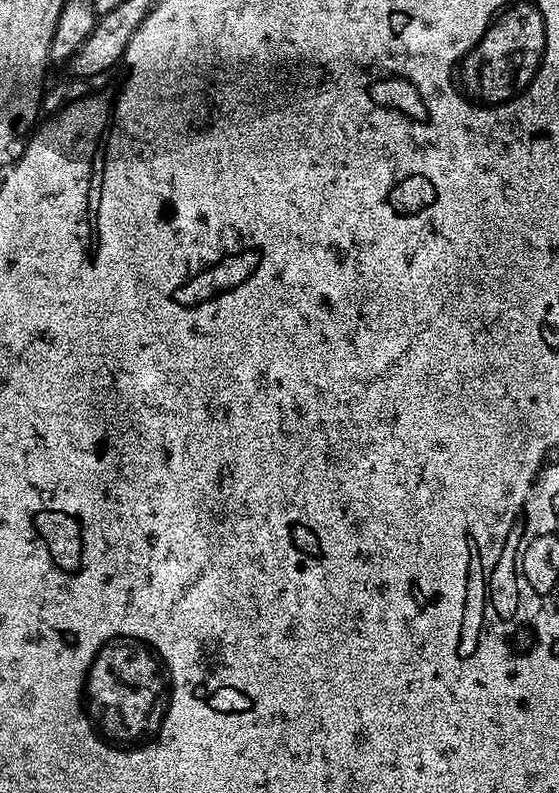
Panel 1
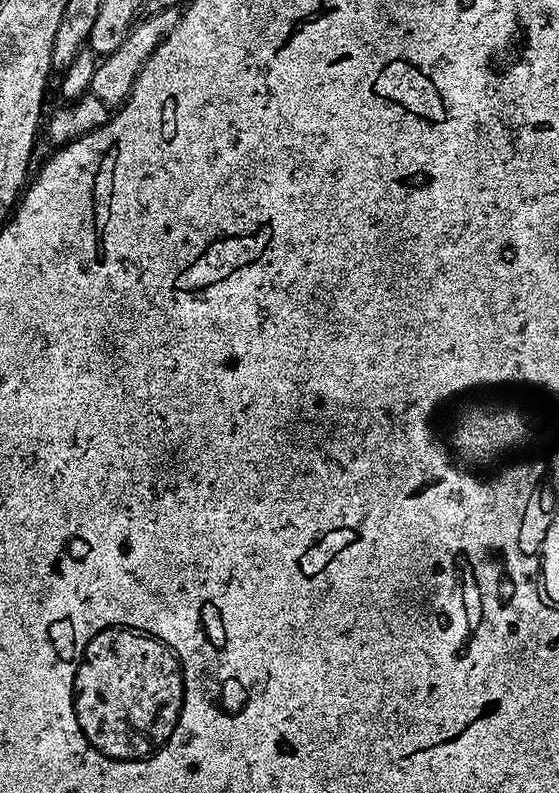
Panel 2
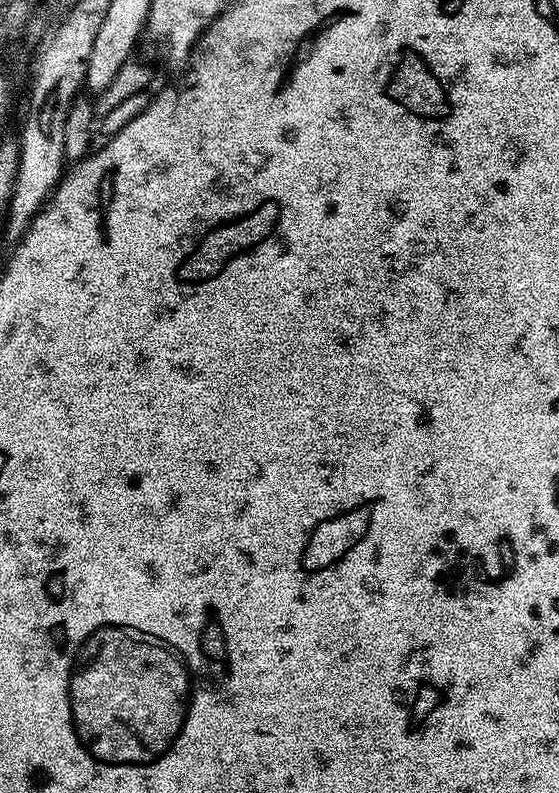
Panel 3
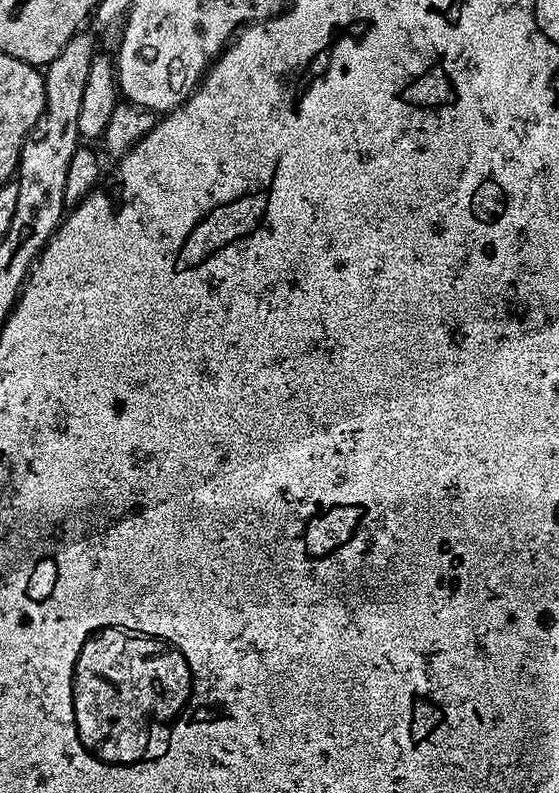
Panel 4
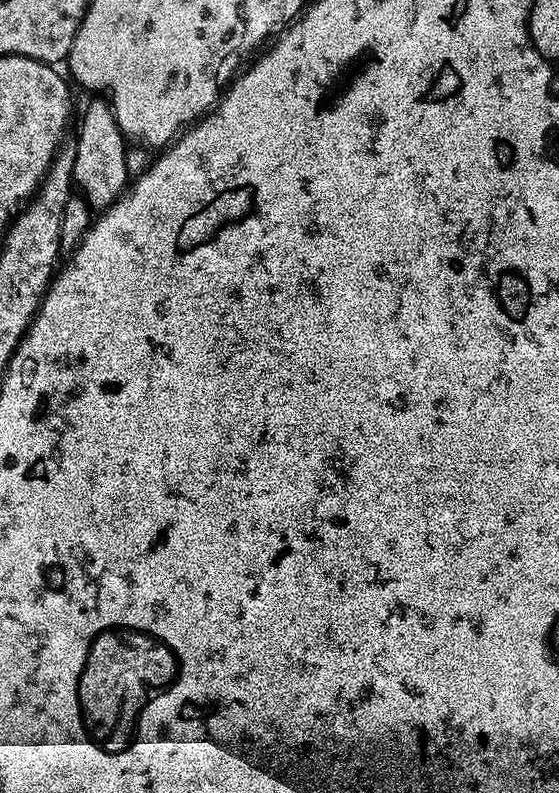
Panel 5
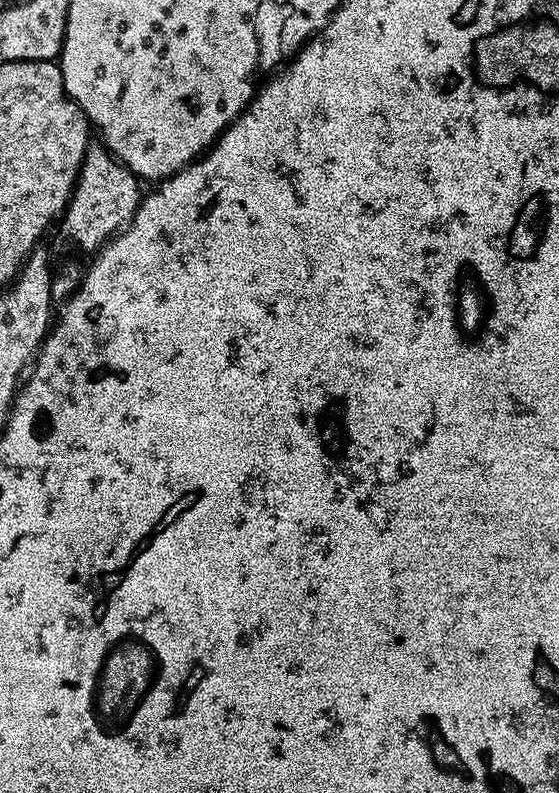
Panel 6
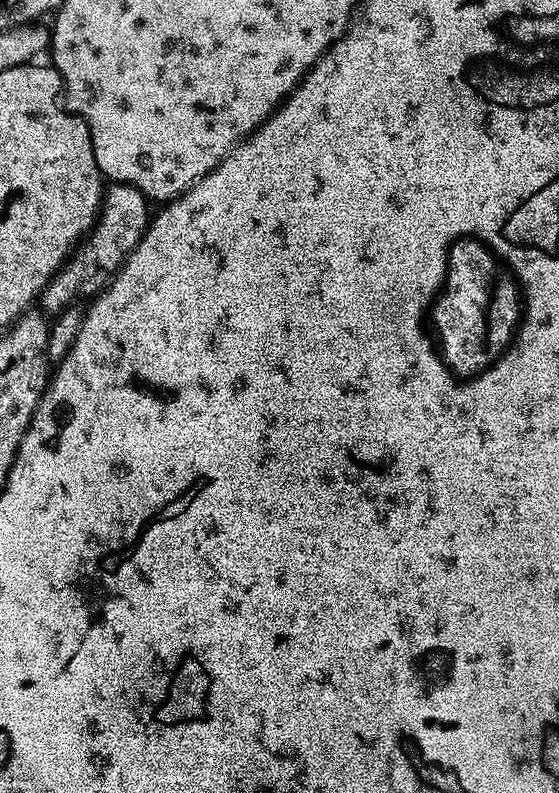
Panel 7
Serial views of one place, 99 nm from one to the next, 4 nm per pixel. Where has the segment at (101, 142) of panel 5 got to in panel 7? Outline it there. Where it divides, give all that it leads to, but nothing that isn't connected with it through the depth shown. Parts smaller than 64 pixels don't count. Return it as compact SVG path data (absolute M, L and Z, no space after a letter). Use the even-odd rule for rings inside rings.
M109 183L104 189L104 201L100 204L100 215L96 217L91 232L81 239L71 256L56 271L56 277L45 286L38 301L45 313L63 312L73 307L79 296L95 298L116 277L126 258L138 246L150 223L150 201L137 188L129 184ZM44 308L45 309L44 309ZM48 311L48 312L47 312Z

